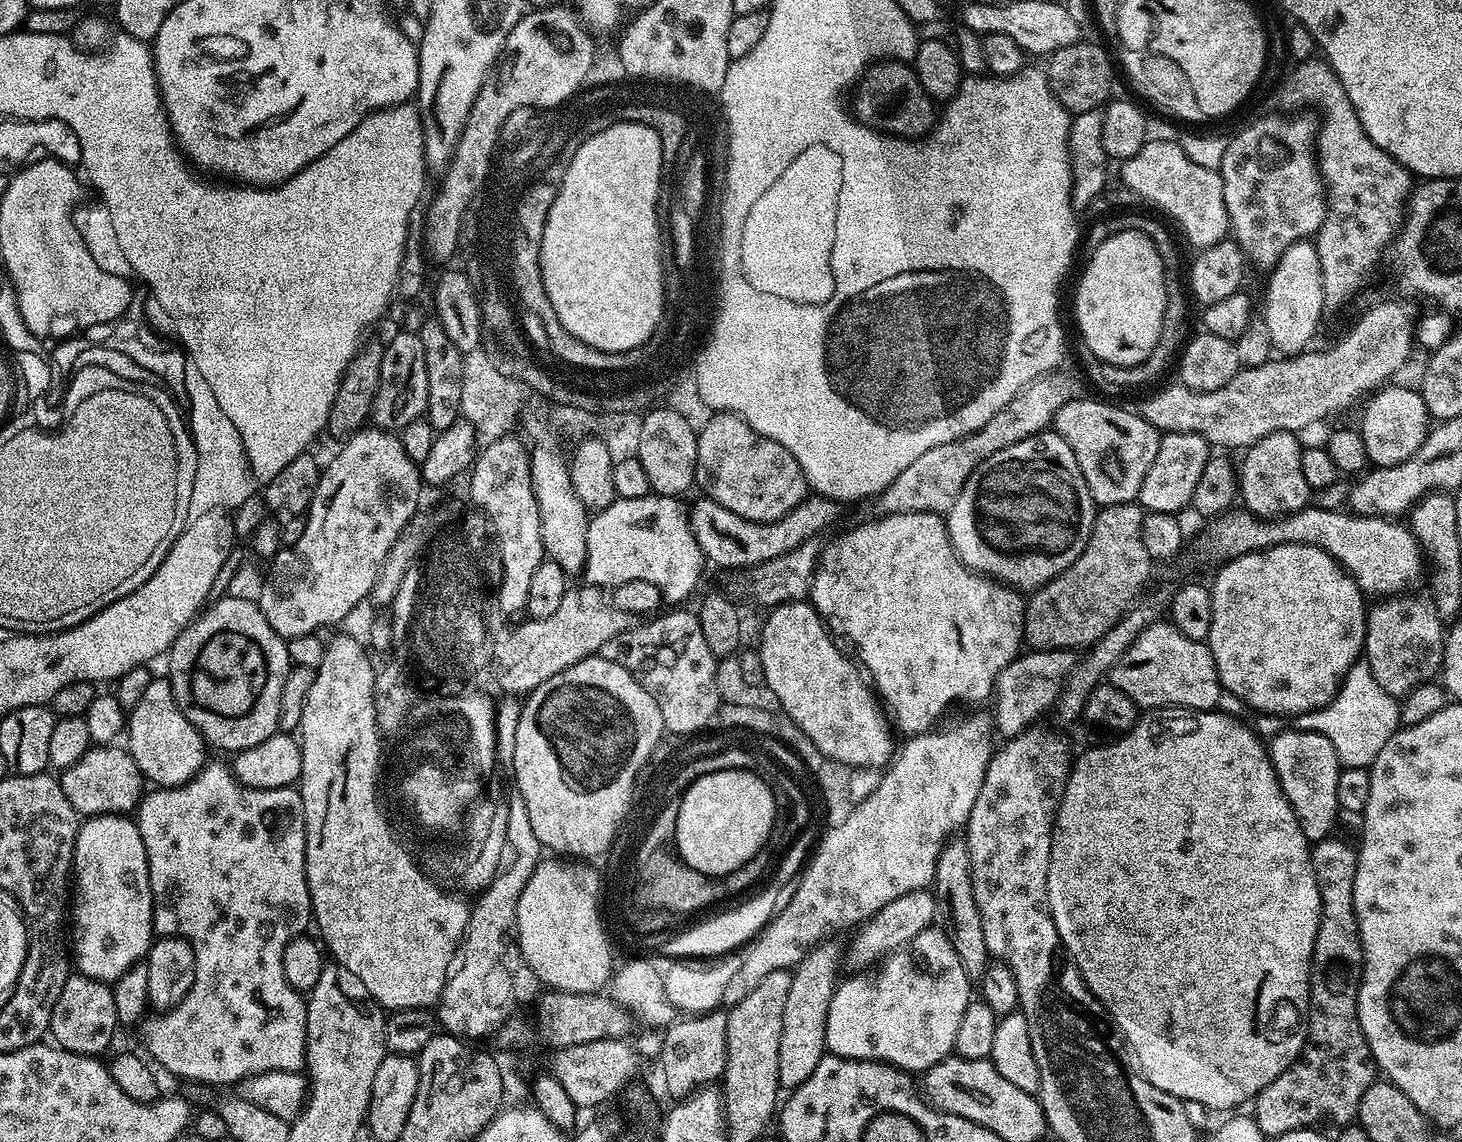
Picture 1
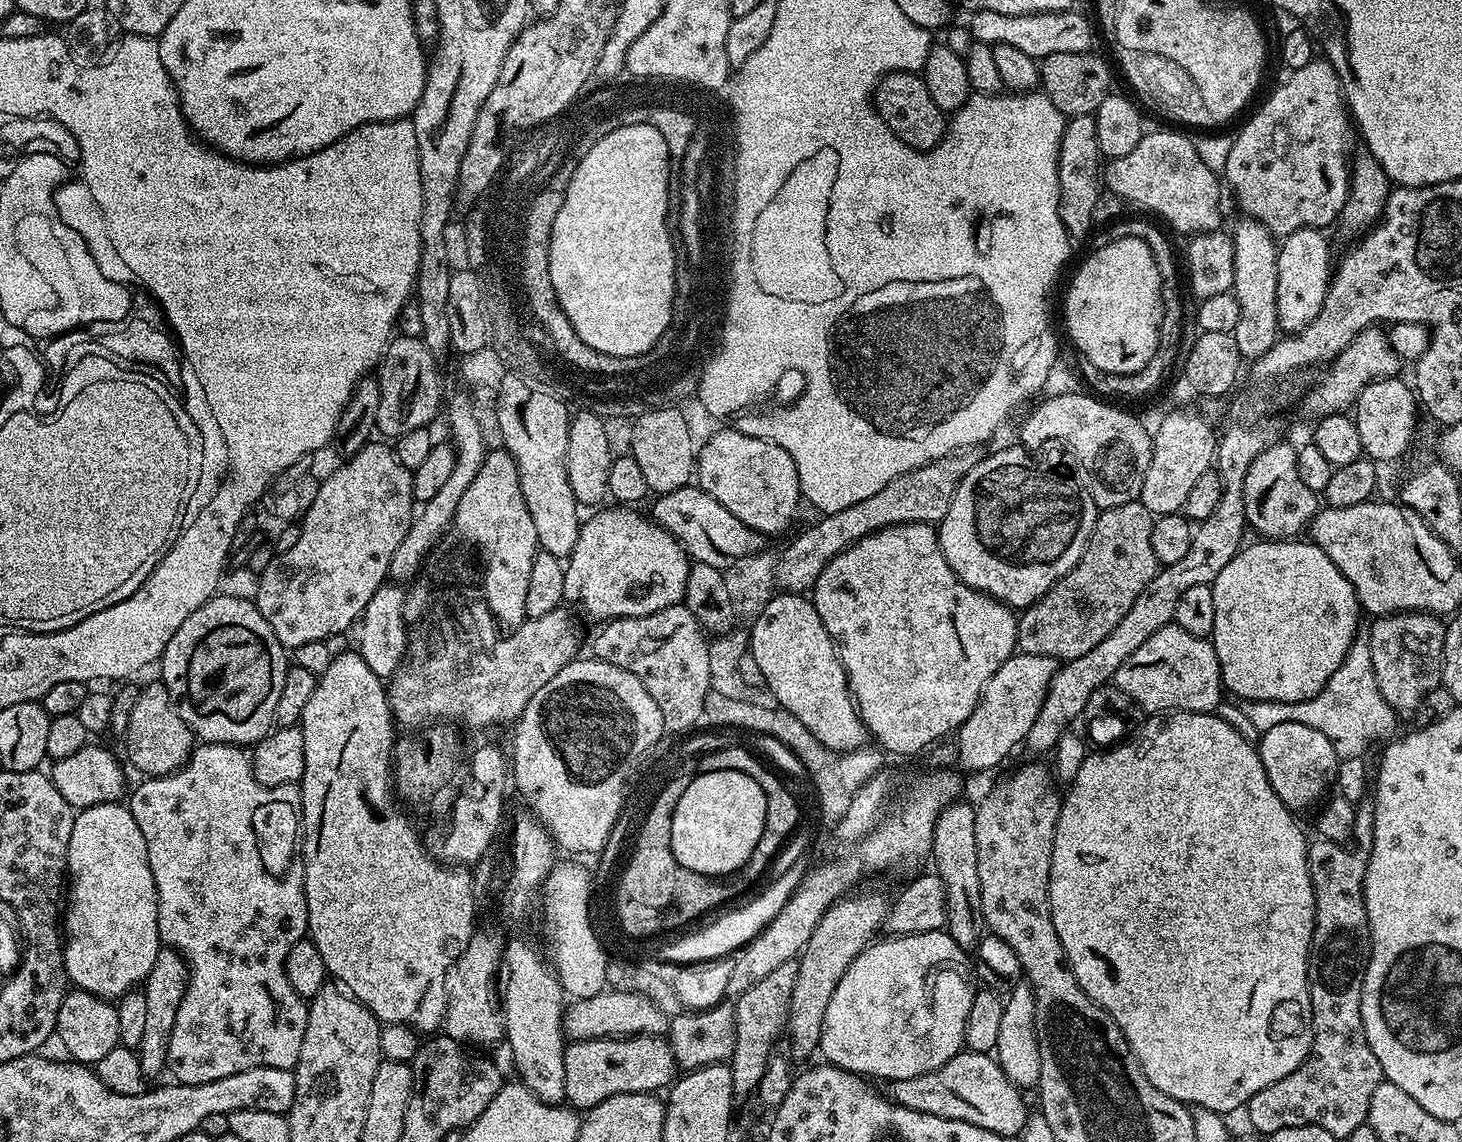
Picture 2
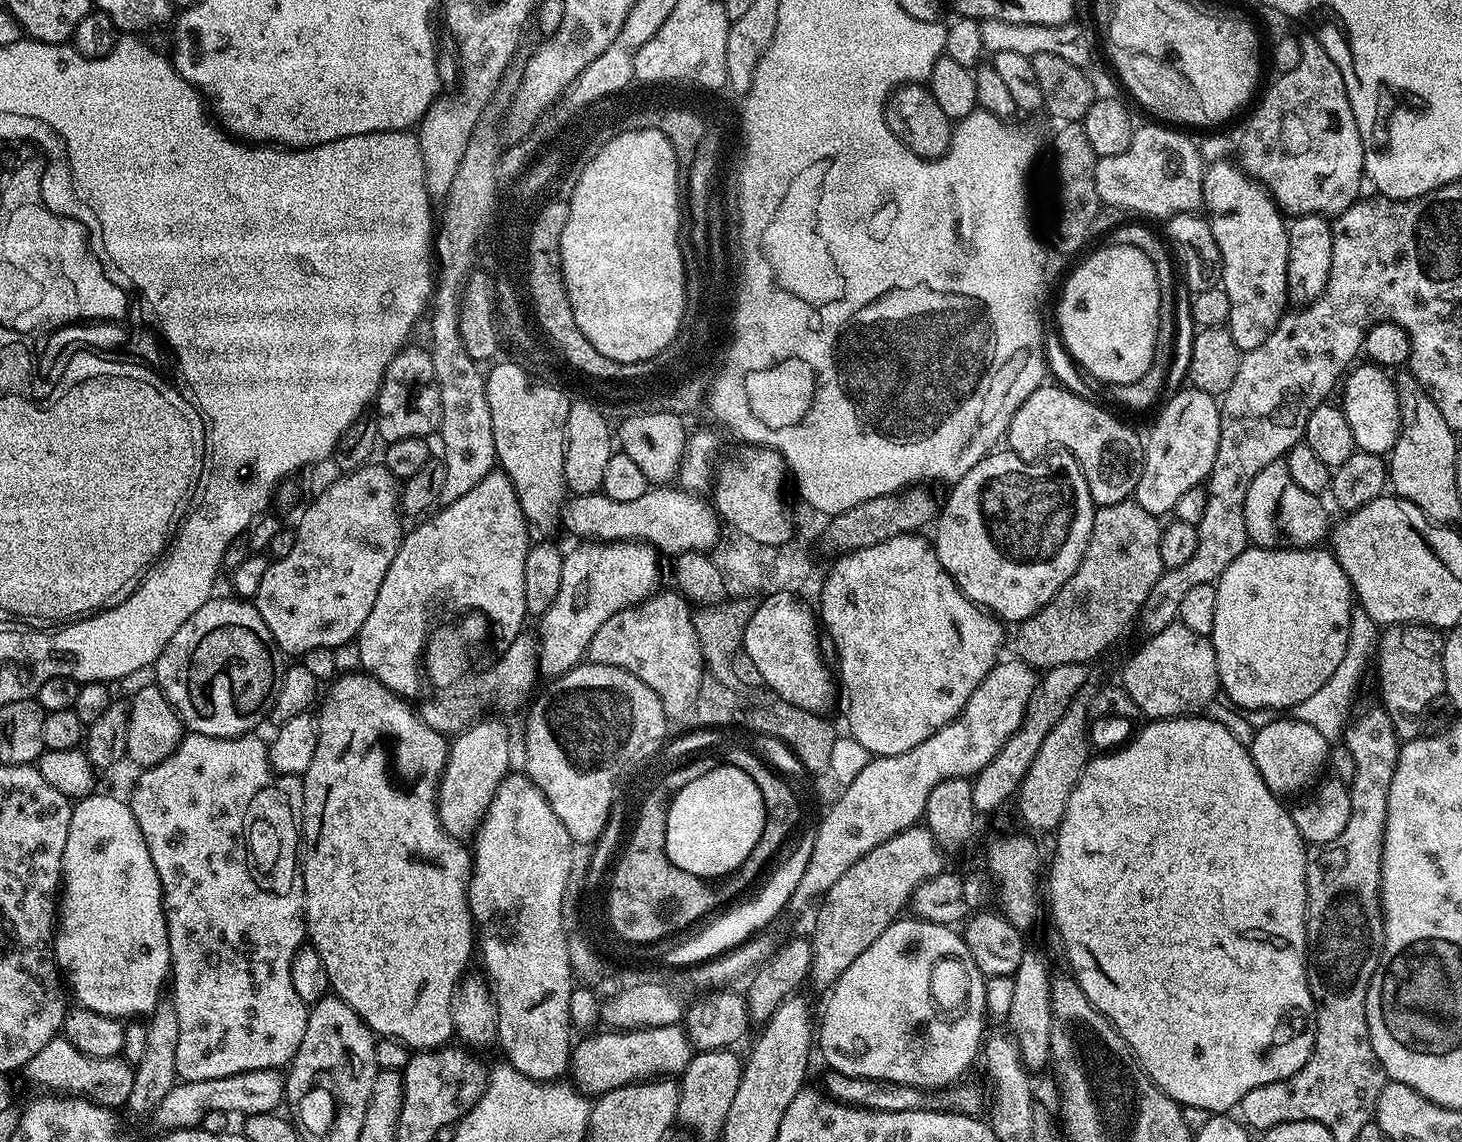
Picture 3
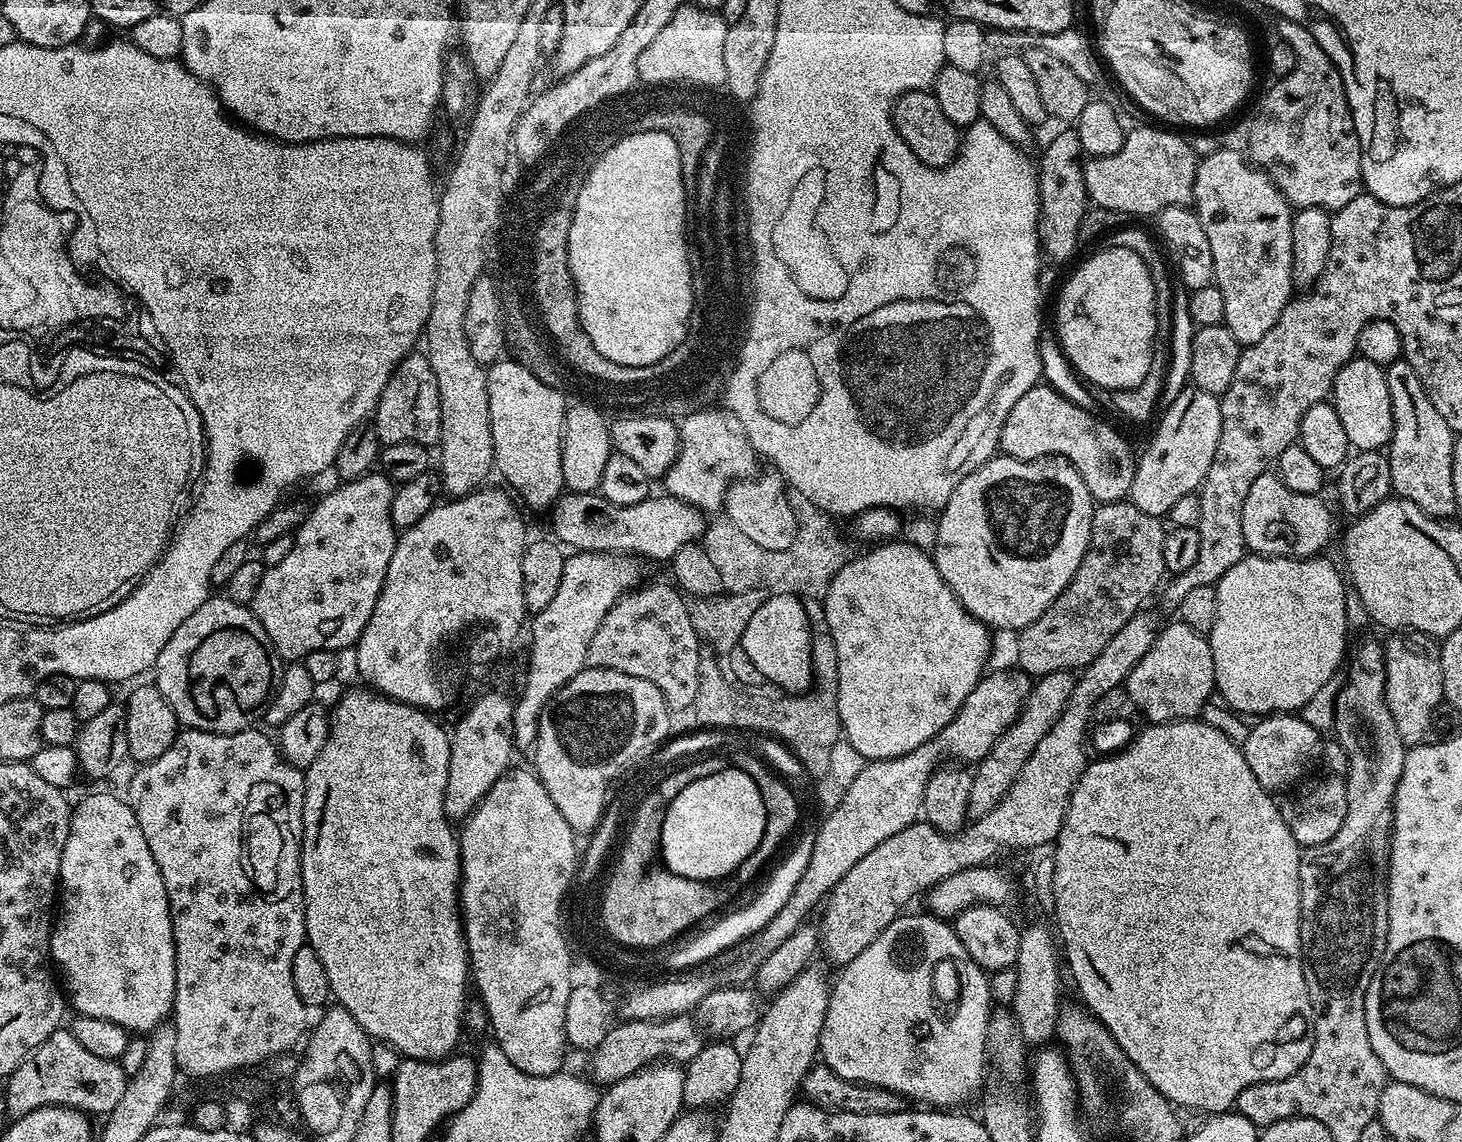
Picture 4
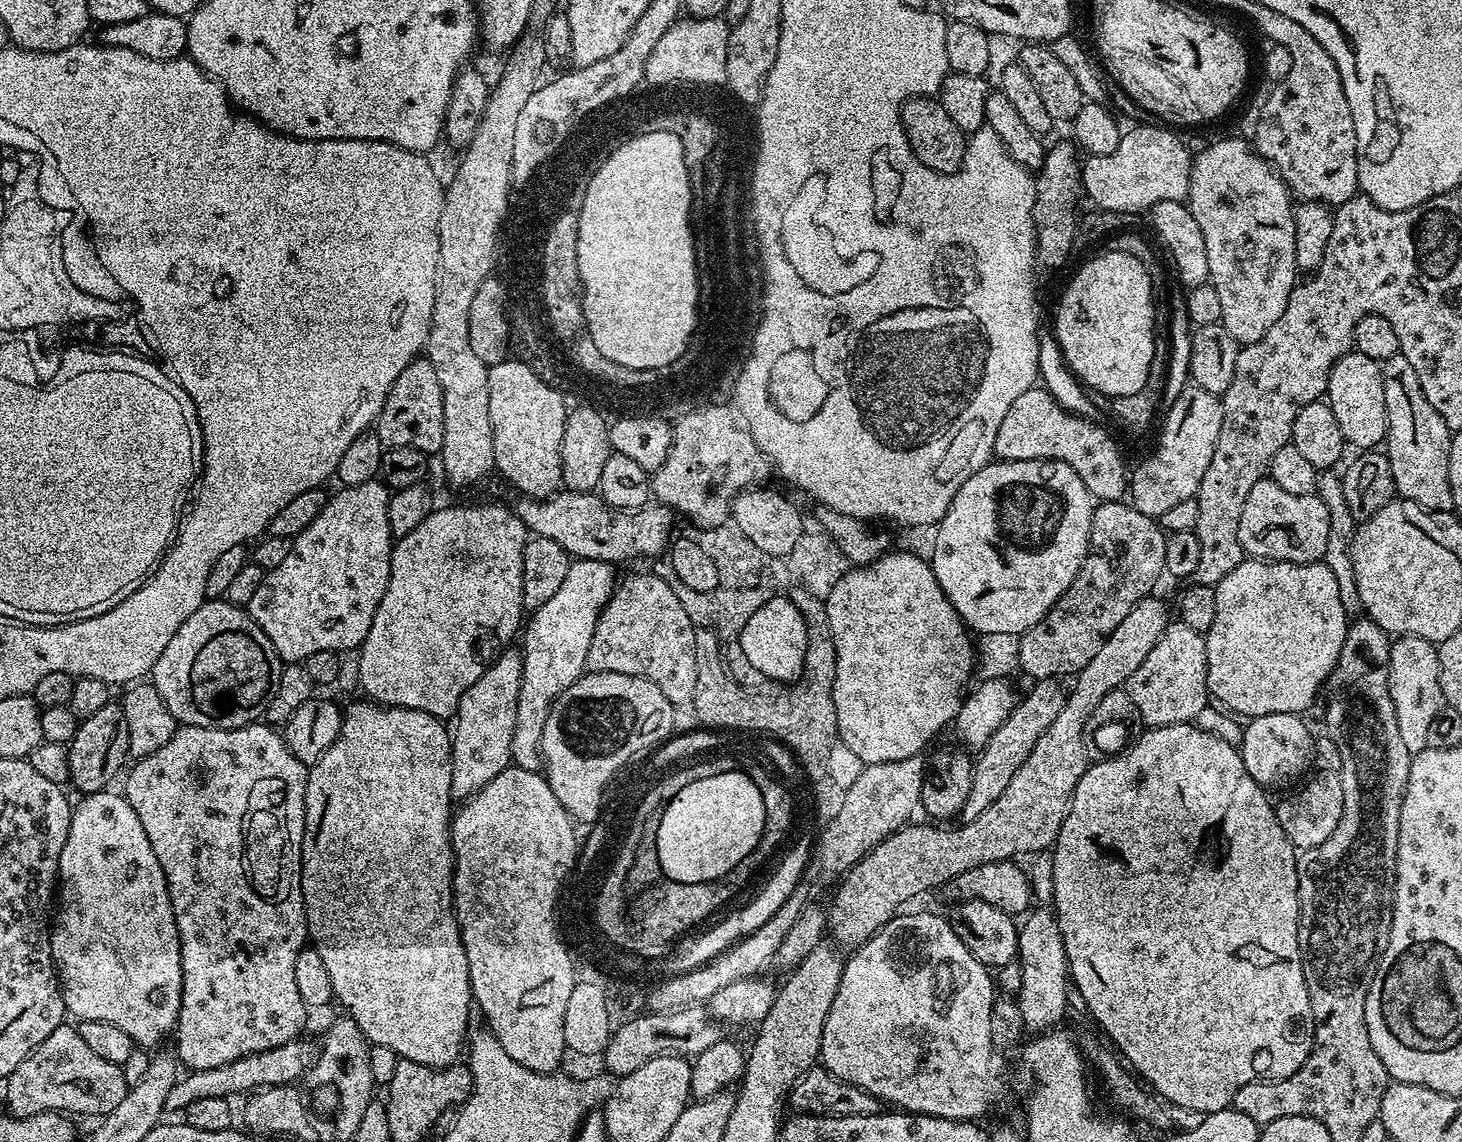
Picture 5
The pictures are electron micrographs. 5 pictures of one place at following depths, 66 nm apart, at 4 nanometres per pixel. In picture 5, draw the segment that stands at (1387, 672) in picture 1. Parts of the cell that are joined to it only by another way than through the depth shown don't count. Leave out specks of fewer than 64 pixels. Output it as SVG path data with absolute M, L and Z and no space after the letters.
M1397 636L1391 641L1388 650L1388 681L1390 682L1390 702L1394 702L1394 714L1398 717L1398 731L1402 733L1402 742L1406 742L1409 754L1420 752L1427 747L1426 733L1430 722L1440 708L1445 706L1442 686L1440 685L1440 653L1437 645L1431 644L1421 636Z

